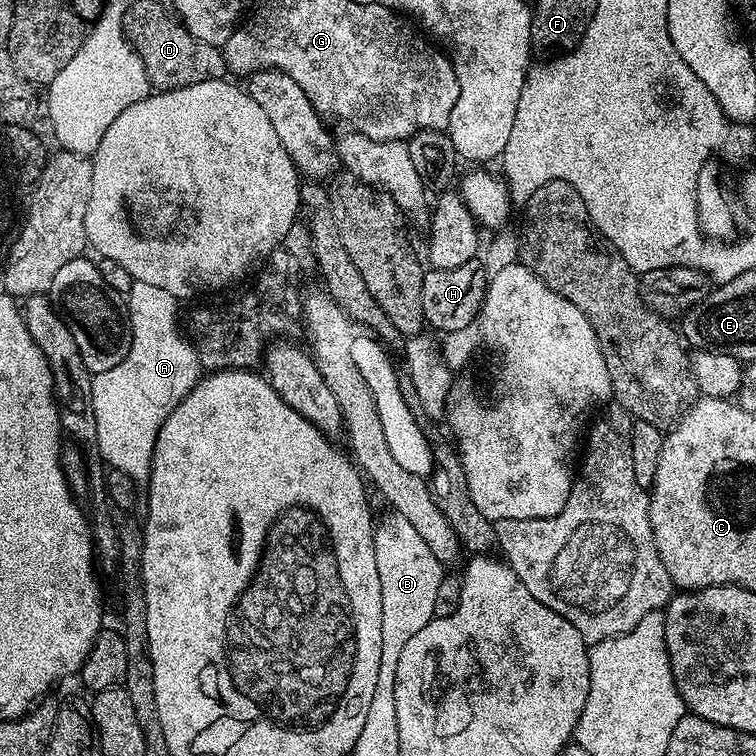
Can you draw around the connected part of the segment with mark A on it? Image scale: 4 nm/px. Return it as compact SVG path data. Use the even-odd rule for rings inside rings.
M138 280L126 295L126 299L128 317L132 323L130 350L126 358L118 362L118 366L95 373L92 378L92 405L96 423L94 448L100 451L99 459L109 469L117 468L124 471L126 475L132 476L134 481L144 482L152 473L152 451L156 445L158 430L162 430L174 406L178 406L178 402L182 402L182 398L186 398L186 394L190 394L192 387L200 381L202 369L196 345L192 343L182 327L182 316L181 320L179 316L181 305L175 296L162 290L162 286L150 286L148 280Z

